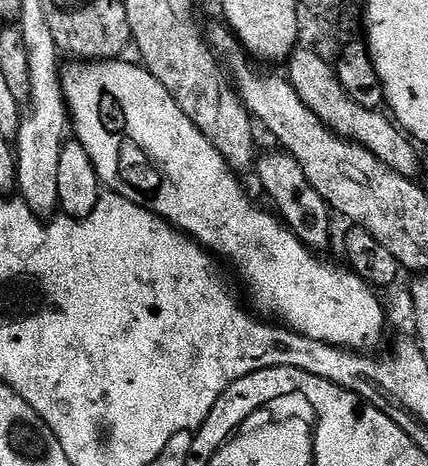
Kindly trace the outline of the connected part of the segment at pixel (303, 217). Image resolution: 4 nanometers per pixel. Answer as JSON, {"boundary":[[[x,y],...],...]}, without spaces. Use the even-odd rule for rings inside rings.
{"boundary":[[[267,151],[261,155],[255,163],[253,171],[257,173],[257,179],[263,190],[275,203],[276,212],[285,221],[289,229],[306,246],[319,251],[325,246],[330,237],[329,217],[331,210],[322,196],[311,187],[309,180],[303,175],[298,161],[284,151]]]}

